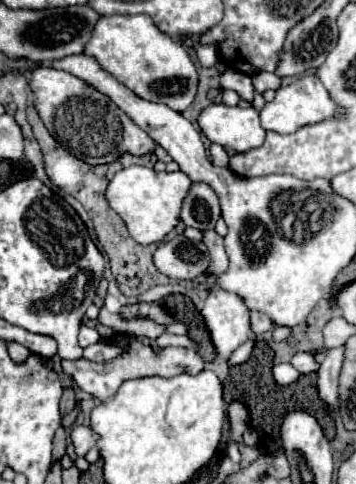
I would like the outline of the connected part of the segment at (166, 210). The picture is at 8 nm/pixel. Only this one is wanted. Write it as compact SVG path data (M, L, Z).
M128 166L114 174L106 188L106 202L124 220L134 242L148 246L158 244L178 224L182 202L192 182L184 172L156 172L146 166Z

